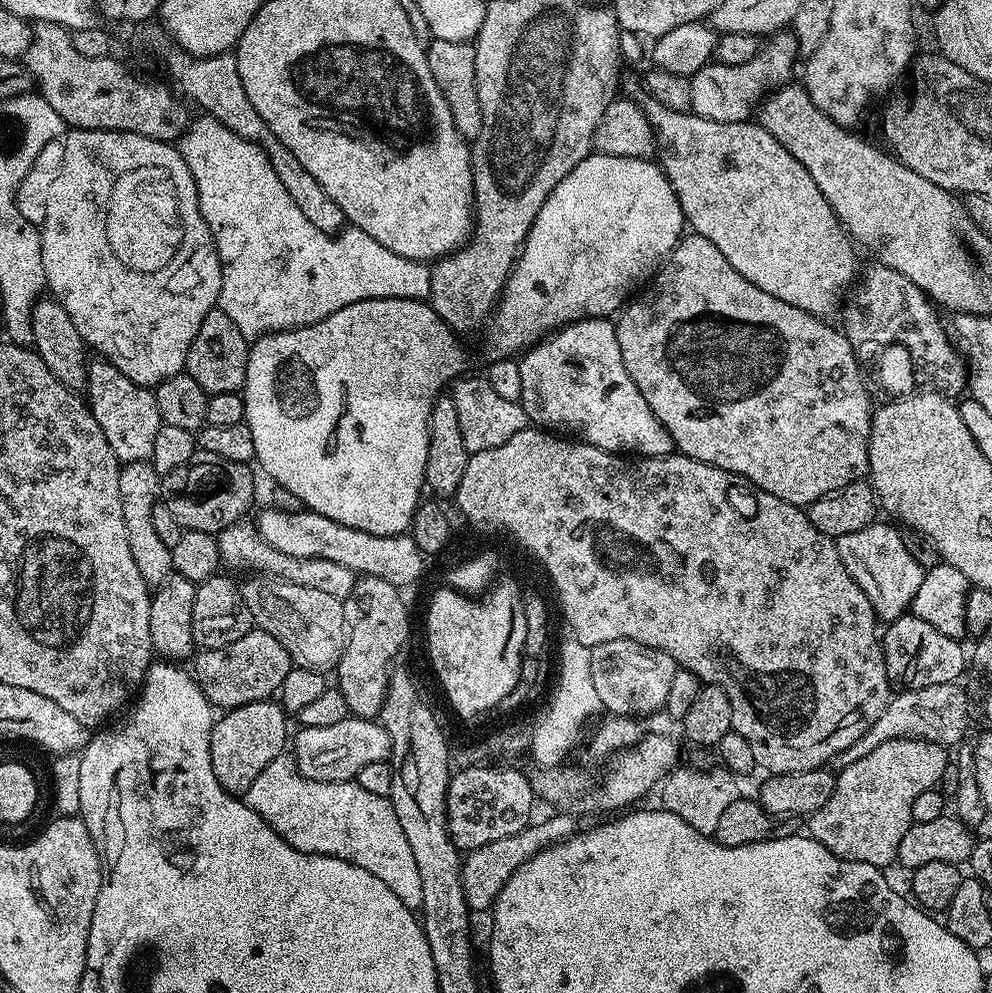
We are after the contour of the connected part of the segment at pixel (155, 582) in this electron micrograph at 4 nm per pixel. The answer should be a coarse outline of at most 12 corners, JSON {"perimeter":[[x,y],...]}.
{"perimeter":[[151,462],[118,474],[130,554],[149,586],[173,575],[154,506],[162,477]]}

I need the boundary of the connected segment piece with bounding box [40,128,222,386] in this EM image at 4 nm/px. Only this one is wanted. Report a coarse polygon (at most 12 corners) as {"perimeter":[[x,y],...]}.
{"perimeter":[[63,137],[40,228],[47,291],[130,382],[185,371],[222,266],[198,202],[157,272],[107,240],[114,182],[175,145]]}

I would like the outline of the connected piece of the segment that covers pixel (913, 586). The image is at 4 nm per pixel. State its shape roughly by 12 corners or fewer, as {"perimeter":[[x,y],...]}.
{"perimeter":[[901,529],[835,537],[877,621],[911,609],[926,571]]}

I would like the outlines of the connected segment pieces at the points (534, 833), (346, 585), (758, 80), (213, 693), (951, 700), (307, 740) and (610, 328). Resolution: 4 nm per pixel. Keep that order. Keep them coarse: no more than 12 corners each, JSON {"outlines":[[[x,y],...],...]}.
{"outlines":[[[552,814],[510,838],[473,848],[460,865],[473,913],[487,913],[525,860],[576,835]],[[255,525],[217,535],[221,563],[310,586],[343,601],[357,575],[326,559],[282,554]],[[781,30],[742,66],[690,77],[691,111],[749,119],[793,79],[798,45]],[[261,628],[194,656],[213,706],[275,697],[292,655]],[[959,683],[897,691],[837,769],[898,737],[957,747]],[[347,718],[295,733],[296,769],[318,782],[387,761],[376,720]],[[611,319],[519,357],[533,425],[607,452],[666,456]]]}

